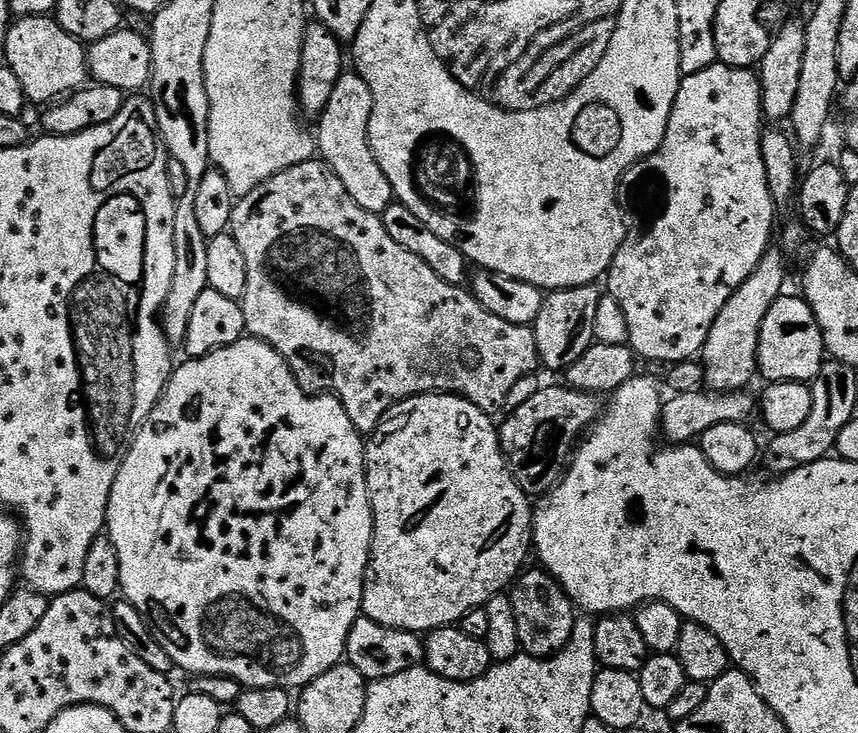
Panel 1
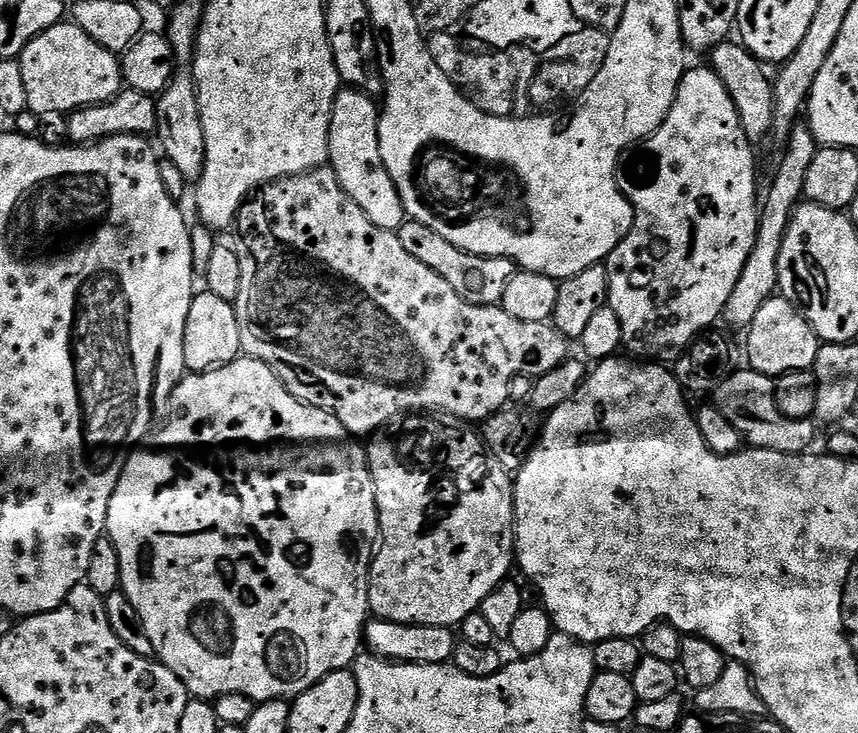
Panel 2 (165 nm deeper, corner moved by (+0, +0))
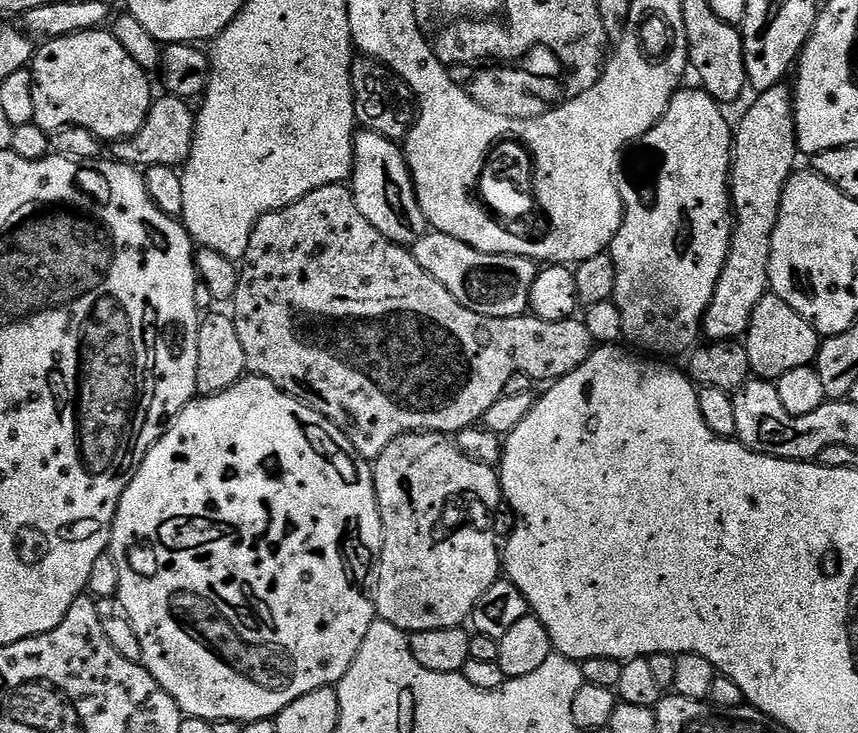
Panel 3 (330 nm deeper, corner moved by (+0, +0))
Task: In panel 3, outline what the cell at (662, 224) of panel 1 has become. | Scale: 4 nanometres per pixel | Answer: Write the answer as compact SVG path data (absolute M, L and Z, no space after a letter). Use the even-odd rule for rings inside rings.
M684 86L676 91L672 95L668 109L662 114L660 121L645 136L639 136L637 140L633 140L620 154L618 183L620 186L620 196L624 200L624 221L610 245L610 255L616 267L616 295L614 302L622 314L623 339L625 341L629 340L629 342L627 341L629 345L637 344L637 346L632 346L635 346L637 349L645 348L645 350L640 350L648 354L655 354L660 358L672 358L668 356L676 356L679 352L684 351L684 353L687 353L701 339L704 315L714 298L714 290L718 286L718 278L722 274L724 263L728 261L728 251L732 245L734 213L732 211L732 198L730 195L730 177L732 175L734 128L731 123L728 125L728 120L724 117L725 109L720 101L716 100L709 92L705 92L703 87L695 87L687 88L687 86Z

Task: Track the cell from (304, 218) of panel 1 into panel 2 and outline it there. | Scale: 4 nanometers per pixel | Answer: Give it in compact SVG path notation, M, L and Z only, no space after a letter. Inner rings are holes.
M331 167L316 168L312 172L303 172L297 176L287 176L285 180L276 180L264 185L263 189L244 201L240 213L236 216L234 247L238 262L242 265L242 287L238 289L238 298L234 301L238 330L240 331L240 351L245 357L262 362L274 370L274 374L286 386L286 390L303 404L332 412L342 422L349 437L371 437L381 428L393 423L405 414L447 414L460 422L483 422L509 403L510 386L514 378L531 376L533 378L554 370L563 360L569 359L570 342L555 324L549 322L522 322L522 318L510 318L502 306L478 306L466 302L443 280L434 274L430 266L418 262L402 246L399 235L393 229L374 226L370 218L346 194L346 190L332 173Z

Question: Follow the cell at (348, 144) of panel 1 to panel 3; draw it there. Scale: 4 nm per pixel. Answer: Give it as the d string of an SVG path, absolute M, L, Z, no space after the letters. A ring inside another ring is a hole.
M361 131L354 146L350 187L358 210L362 210L370 226L377 228L387 240L411 246L429 231L428 219L422 214L422 206L416 197L412 172L399 143L373 132Z

